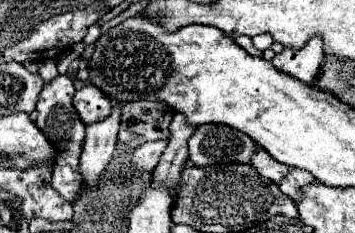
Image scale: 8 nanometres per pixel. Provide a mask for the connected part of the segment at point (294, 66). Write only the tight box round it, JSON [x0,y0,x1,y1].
[272,38,324,86]

